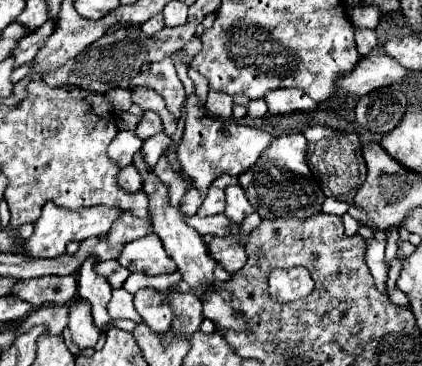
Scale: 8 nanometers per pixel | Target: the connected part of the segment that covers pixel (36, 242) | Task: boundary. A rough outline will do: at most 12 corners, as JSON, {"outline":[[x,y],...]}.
{"outline":[[43,207],[25,243],[31,257],[59,257],[69,241],[103,237],[117,207]]}

